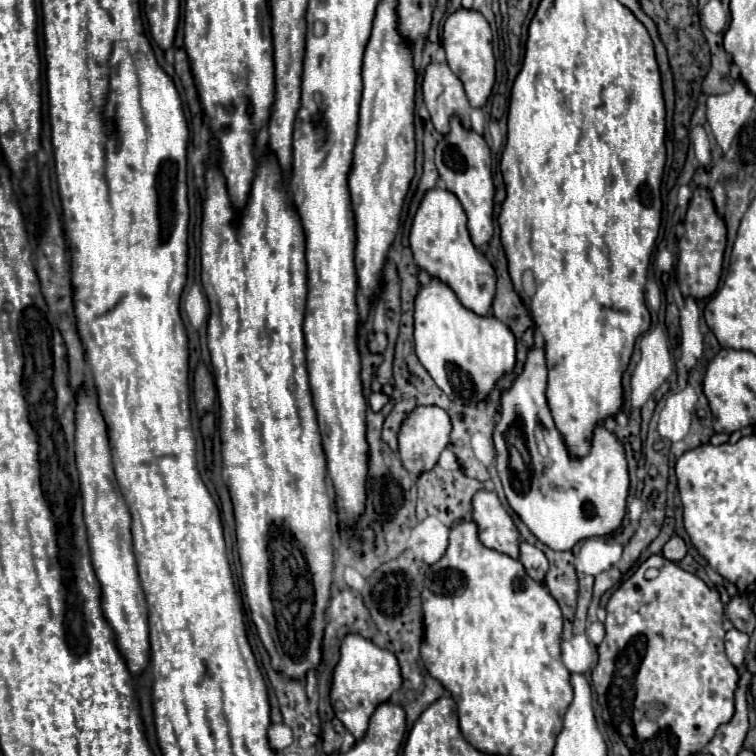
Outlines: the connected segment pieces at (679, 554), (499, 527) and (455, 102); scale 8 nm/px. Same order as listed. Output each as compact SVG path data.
M677 534L675 536L671 536L671 540L665 544L665 548L663 548L663 556L667 558L667 560L673 560L673 562L677 562L677 560L681 560L683 556L685 556L685 542L683 542L683 538L679 538Z
M481 490L473 496L473 522L479 526L479 540L487 548L519 558L519 530L495 492Z
M429 64L423 80L423 98L439 134L449 132L449 118L455 116L465 128L471 128L471 104L465 98L461 80L447 64Z

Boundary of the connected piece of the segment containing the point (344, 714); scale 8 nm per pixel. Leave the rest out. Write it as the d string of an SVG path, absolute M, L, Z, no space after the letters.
M349 634L345 636L341 644L341 658L339 664L335 666L333 672L333 684L331 684L331 704L335 710L335 716L343 722L343 726L357 738L365 736L367 732L367 722L373 710L387 702L395 690L399 690L403 684L401 678L401 668L393 652L379 648L371 640L359 636L359 634Z

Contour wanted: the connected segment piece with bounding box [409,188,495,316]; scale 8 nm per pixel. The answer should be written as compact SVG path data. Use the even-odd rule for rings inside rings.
M441 188L429 190L413 218L409 242L417 266L431 278L447 284L465 308L477 316L487 316L491 312L491 302L495 296L495 270L489 260L473 246L467 232L467 216L457 196Z

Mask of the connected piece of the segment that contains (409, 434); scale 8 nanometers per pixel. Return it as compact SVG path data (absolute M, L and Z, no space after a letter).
M421 406L415 408L403 422L401 422L401 432L399 432L399 456L403 466L411 474L423 474L431 470L437 460L441 450L449 444L449 434L451 434L451 420L449 414L437 406Z

